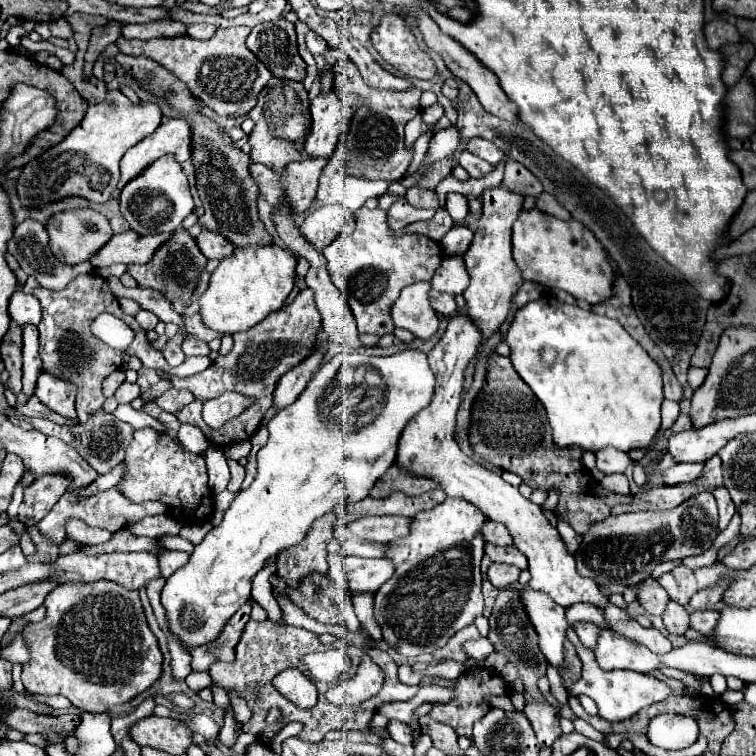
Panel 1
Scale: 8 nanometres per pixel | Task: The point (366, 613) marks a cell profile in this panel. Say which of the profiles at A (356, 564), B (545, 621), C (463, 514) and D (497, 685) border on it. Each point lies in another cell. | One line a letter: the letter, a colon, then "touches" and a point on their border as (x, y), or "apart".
A: touches (363, 593)
B: apart
C: touches (375, 617)
D: apart

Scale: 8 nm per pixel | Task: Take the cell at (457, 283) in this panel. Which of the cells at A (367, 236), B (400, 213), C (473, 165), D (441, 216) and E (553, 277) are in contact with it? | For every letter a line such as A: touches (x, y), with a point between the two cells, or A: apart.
A: touches (437, 269)
B: apart
C: apart
D: apart
E: apart

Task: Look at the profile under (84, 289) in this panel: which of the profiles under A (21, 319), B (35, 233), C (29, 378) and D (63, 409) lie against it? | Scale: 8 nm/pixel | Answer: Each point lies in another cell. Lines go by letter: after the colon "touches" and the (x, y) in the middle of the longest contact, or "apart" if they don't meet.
A: touches (38, 302)
B: touches (62, 287)
C: touches (38, 348)
D: touches (66, 381)

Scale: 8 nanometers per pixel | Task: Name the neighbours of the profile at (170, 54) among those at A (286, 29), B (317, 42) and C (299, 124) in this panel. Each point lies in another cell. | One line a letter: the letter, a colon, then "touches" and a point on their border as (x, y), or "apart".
A: touches (256, 55)
B: apart
C: touches (259, 94)

